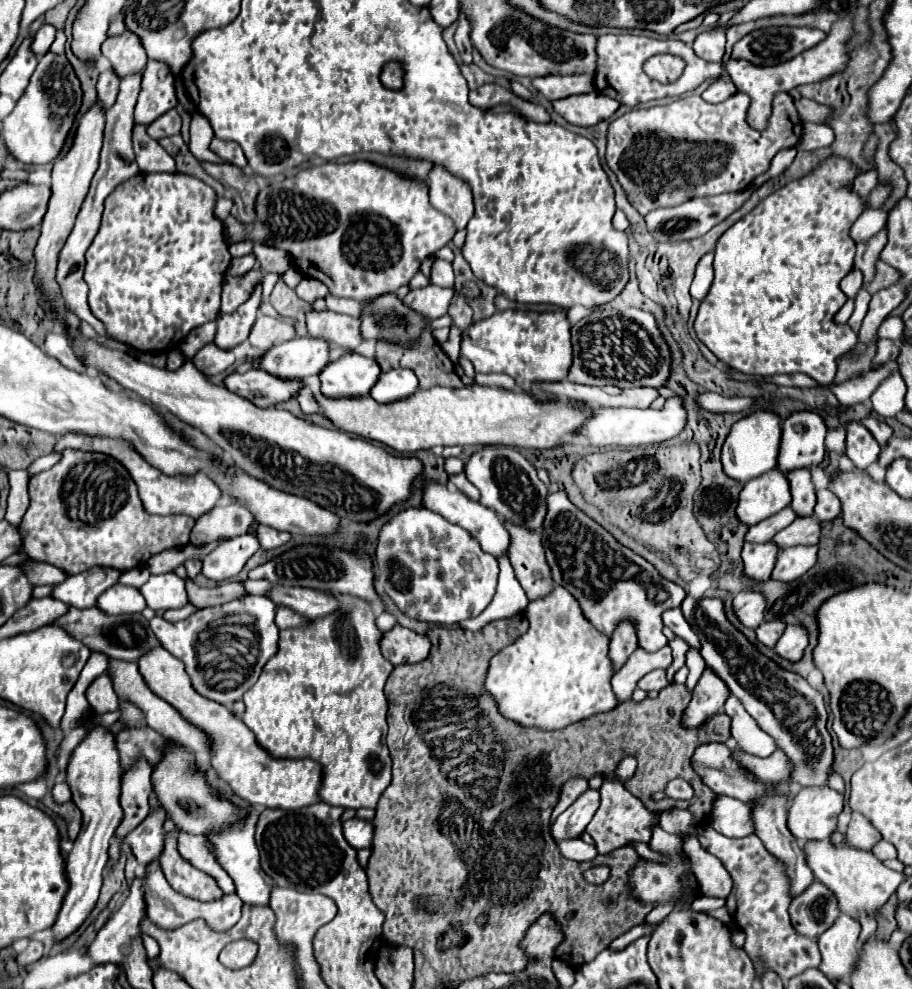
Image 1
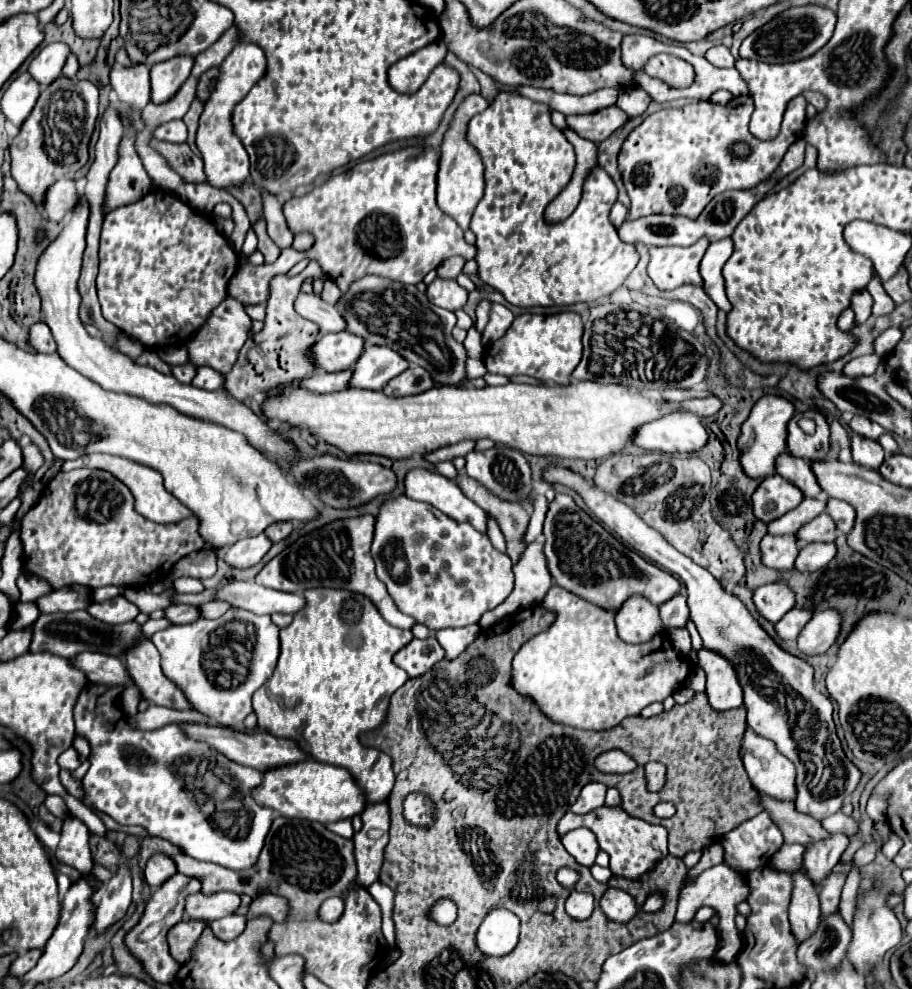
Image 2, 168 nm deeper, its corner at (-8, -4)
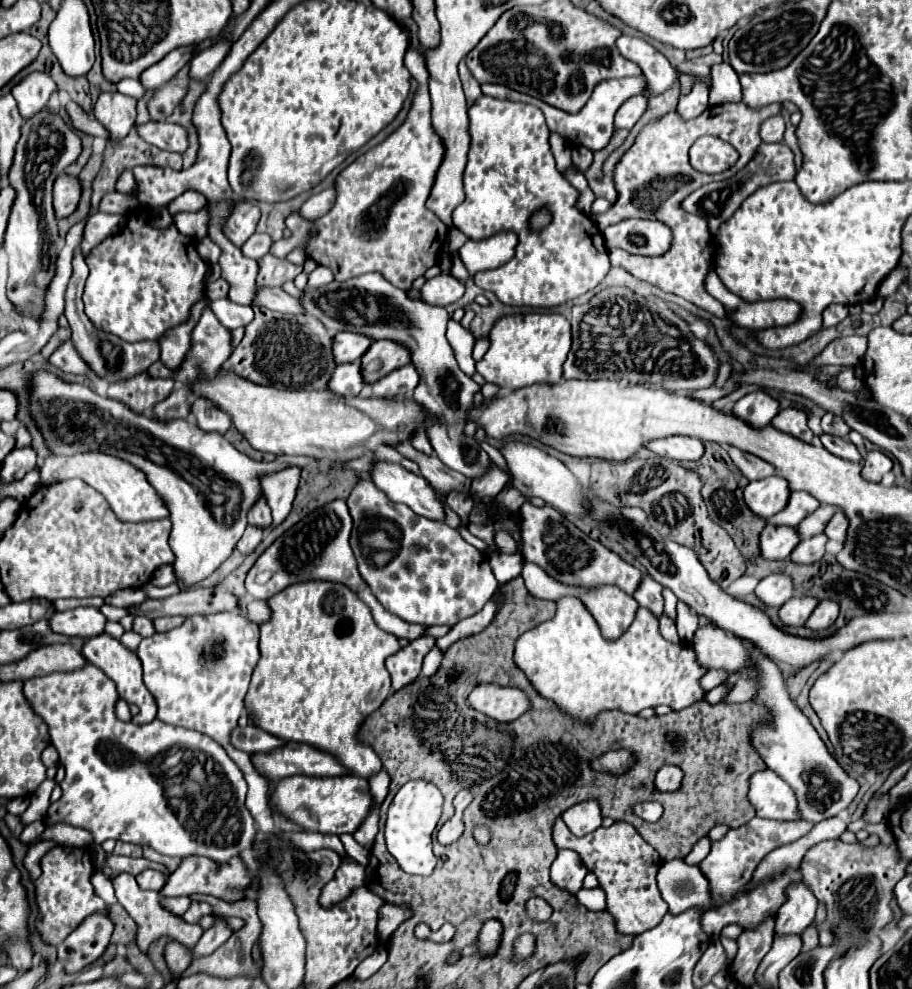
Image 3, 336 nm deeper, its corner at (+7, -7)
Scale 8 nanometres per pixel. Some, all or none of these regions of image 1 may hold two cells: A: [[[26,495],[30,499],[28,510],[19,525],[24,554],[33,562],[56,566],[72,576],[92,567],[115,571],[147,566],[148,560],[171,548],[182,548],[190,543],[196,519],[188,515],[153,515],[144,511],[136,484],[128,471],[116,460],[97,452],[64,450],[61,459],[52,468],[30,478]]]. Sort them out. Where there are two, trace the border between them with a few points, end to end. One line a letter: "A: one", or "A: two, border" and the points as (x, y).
A: one

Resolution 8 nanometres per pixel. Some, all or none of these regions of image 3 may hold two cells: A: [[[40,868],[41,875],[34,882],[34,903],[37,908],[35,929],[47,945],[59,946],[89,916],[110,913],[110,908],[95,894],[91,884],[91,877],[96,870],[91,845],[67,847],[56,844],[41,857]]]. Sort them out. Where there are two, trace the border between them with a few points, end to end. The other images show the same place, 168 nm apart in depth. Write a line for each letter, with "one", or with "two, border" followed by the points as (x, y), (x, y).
A: one

